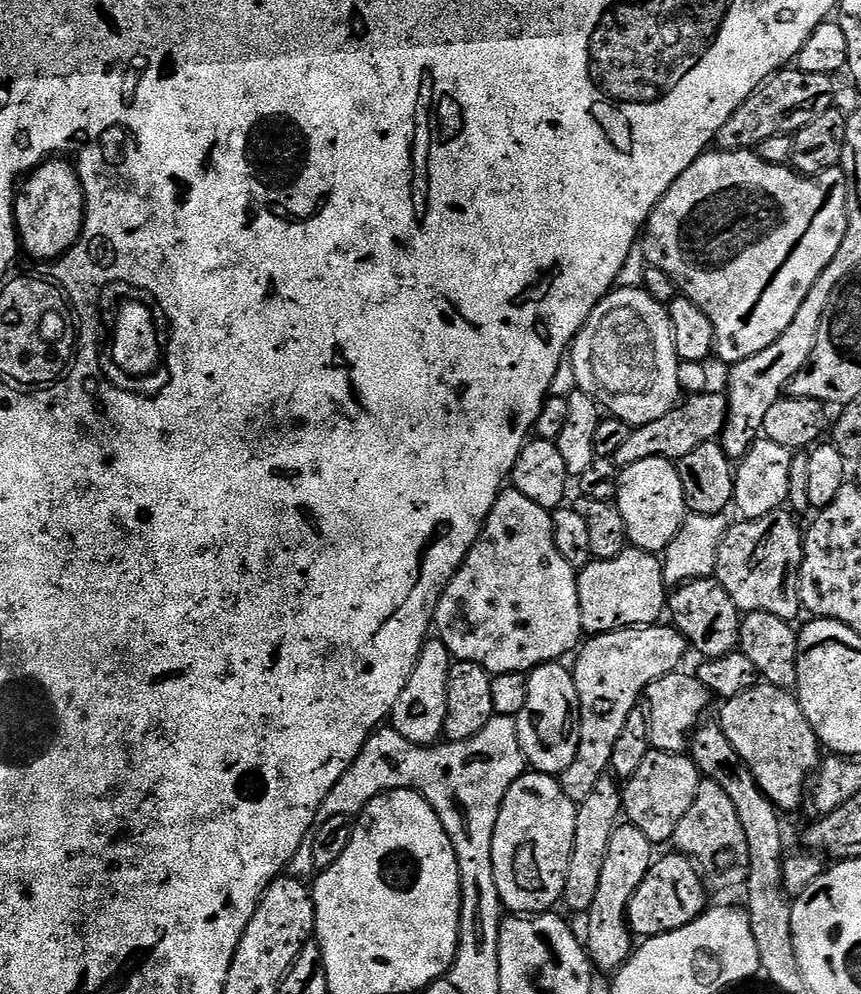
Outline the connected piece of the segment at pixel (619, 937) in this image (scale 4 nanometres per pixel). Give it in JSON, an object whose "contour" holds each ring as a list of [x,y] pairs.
{"contour":[[[621,823],[614,830],[614,834],[610,834],[610,846],[606,850],[606,862],[602,862],[602,879],[598,881],[598,894],[594,894],[594,902],[589,906],[586,913],[586,919],[588,919],[586,951],[593,965],[599,971],[601,968],[602,971],[608,972],[607,974],[615,973],[616,969],[623,966],[624,961],[634,951],[634,937],[628,931],[628,903],[634,890],[638,890],[638,886],[642,886],[642,878],[646,878],[646,874],[650,870],[654,859],[652,852],[654,852],[654,846],[646,838],[646,834],[642,834],[642,830],[638,830],[633,824]]]}

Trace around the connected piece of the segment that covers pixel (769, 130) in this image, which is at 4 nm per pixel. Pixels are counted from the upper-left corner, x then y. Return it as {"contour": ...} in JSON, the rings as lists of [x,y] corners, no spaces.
{"contour":[[[795,66],[785,67],[776,72],[722,126],[715,143],[726,152],[743,152],[755,150],[766,138],[774,138],[774,134],[794,134],[802,130],[802,126],[810,126],[818,114],[826,114],[837,103],[836,83],[833,77],[826,74],[806,74]]]}

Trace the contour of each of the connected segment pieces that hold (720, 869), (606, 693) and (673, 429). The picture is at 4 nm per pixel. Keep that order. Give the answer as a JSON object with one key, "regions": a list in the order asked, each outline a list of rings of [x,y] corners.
{"regions":[[[[701,779],[698,794],[694,794],[694,803],[686,810],[678,830],[674,830],[671,843],[676,844],[675,851],[683,854],[696,865],[709,889],[736,888],[745,883],[750,866],[750,850],[746,846],[746,833],[742,831],[742,822],[734,814],[734,802],[726,798],[722,786],[712,780]]],[[[657,622],[647,626],[641,626],[638,628],[619,628],[613,632],[601,632],[593,635],[591,638],[583,641],[582,647],[575,653],[574,659],[576,659],[576,665],[571,665],[570,671],[574,682],[576,683],[576,689],[578,690],[578,702],[580,703],[580,741],[578,742],[578,750],[574,754],[574,762],[570,762],[570,766],[566,766],[566,770],[560,773],[558,779],[562,790],[570,797],[570,799],[579,806],[580,803],[593,792],[594,786],[598,786],[598,782],[609,771],[612,755],[614,754],[614,742],[618,742],[618,734],[622,734],[622,726],[626,726],[626,718],[630,718],[630,714],[638,707],[638,701],[643,697],[644,690],[650,686],[650,682],[654,682],[658,678],[662,678],[666,674],[677,671],[681,667],[680,664],[684,660],[684,655],[690,652],[690,645],[686,637],[682,635],[675,628],[675,626],[667,626],[663,628],[663,623]]],[[[715,390],[689,395],[681,399],[675,408],[662,414],[662,418],[654,418],[654,422],[644,424],[641,428],[632,428],[626,442],[622,442],[622,447],[614,453],[611,460],[621,470],[634,466],[634,462],[642,462],[645,458],[666,458],[679,462],[686,458],[686,454],[690,454],[690,450],[702,446],[702,442],[716,440],[727,417],[727,395],[720,393],[719,396]]]]}

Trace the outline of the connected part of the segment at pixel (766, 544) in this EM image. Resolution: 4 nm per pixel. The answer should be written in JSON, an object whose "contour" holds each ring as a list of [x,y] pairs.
{"contour":[[[779,508],[757,520],[741,519],[740,524],[733,523],[722,538],[714,579],[724,587],[726,594],[730,594],[730,598],[734,598],[734,606],[738,606],[741,613],[765,612],[789,622],[801,615],[800,567],[804,557],[804,538],[795,518],[791,511]]]}

